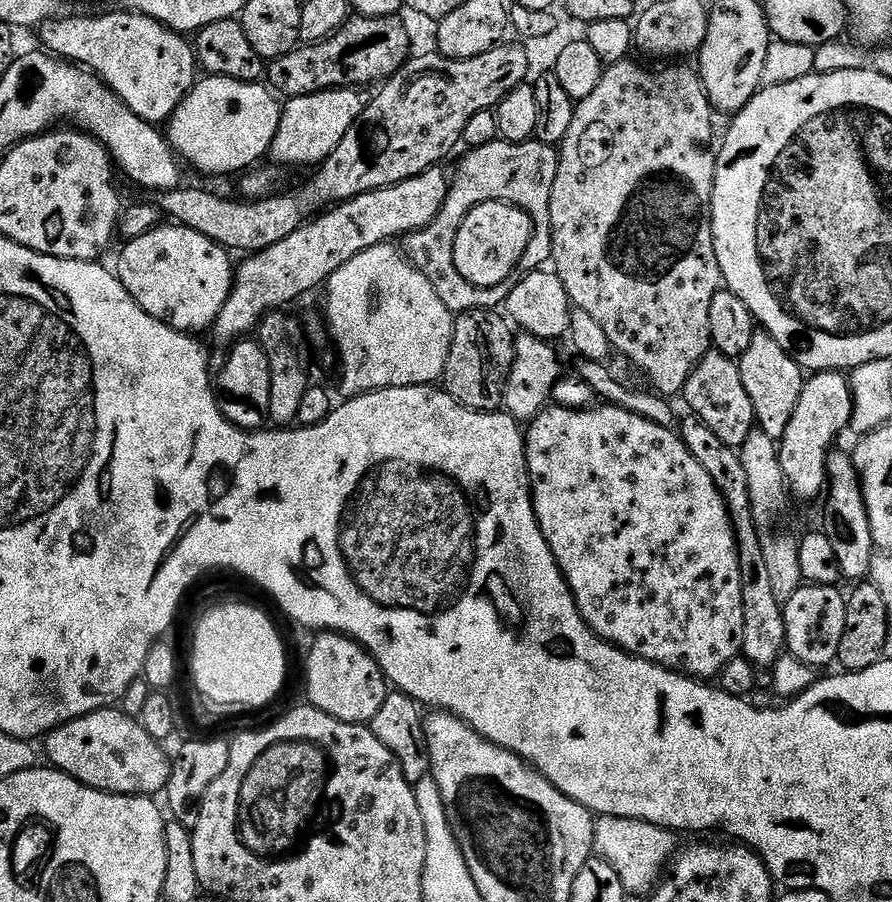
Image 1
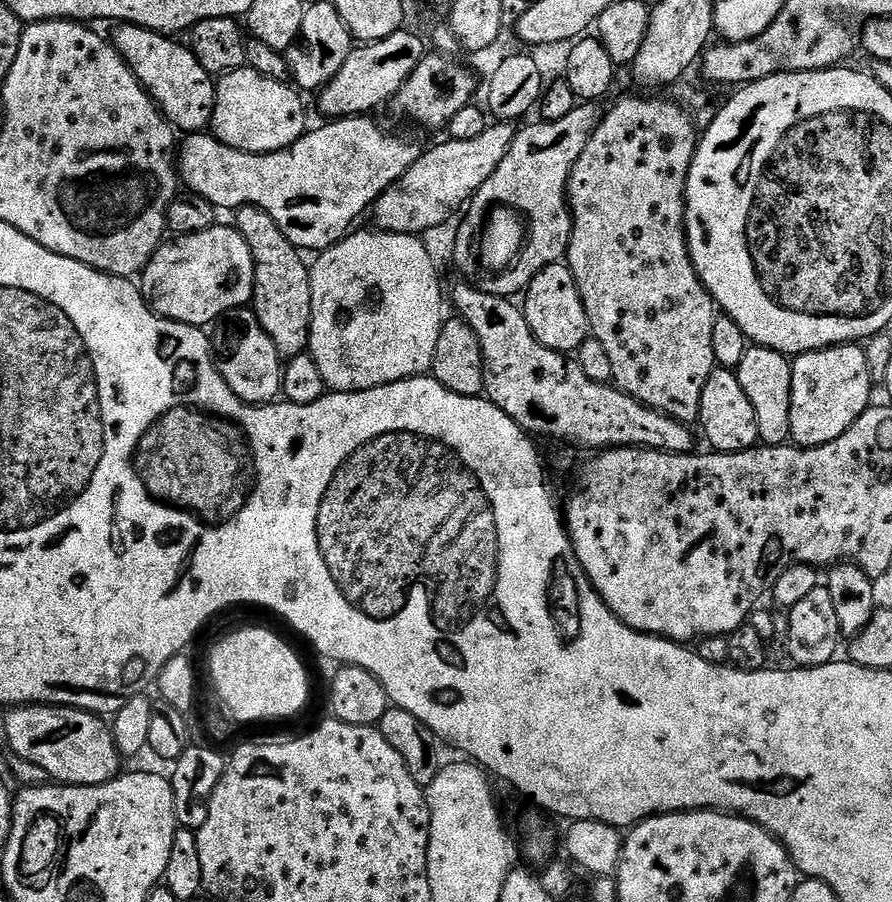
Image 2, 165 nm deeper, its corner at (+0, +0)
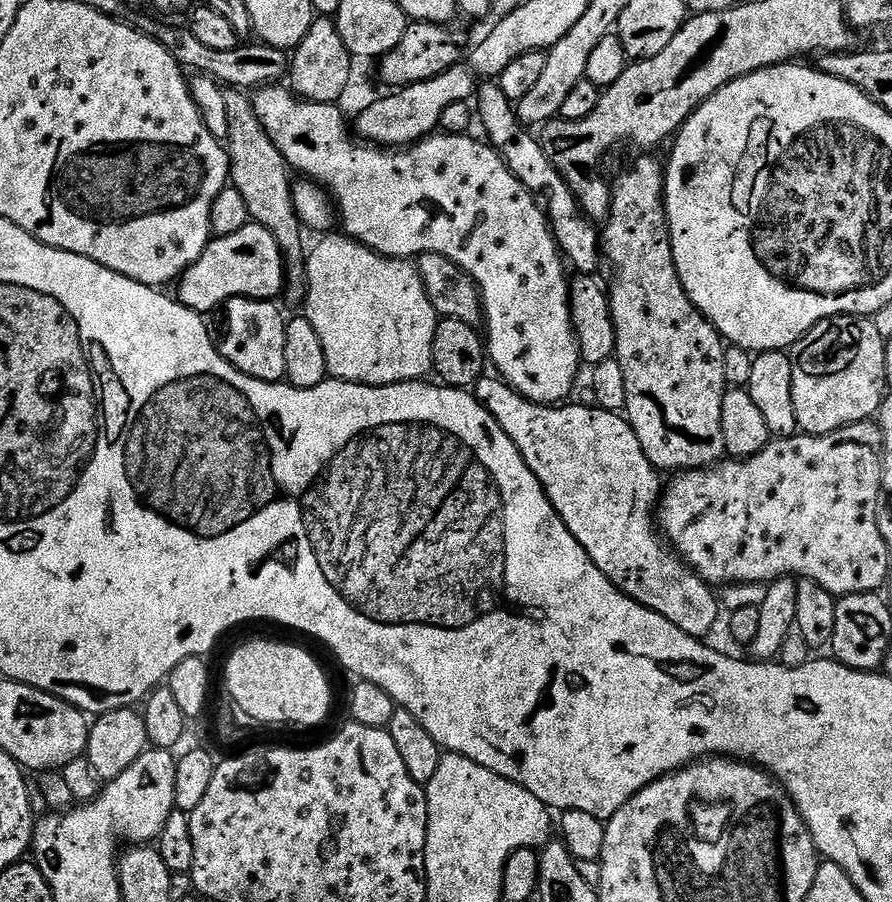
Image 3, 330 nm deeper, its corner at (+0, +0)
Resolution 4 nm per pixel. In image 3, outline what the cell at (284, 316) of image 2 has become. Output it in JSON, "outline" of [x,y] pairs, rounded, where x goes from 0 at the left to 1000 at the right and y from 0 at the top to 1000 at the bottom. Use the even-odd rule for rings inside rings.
{"outline":[[[251,98],[253,109],[253,144],[256,153],[256,184],[258,204],[271,215],[276,224],[278,243],[284,248],[293,248],[303,259],[307,259],[307,268],[312,268],[314,279],[318,284],[322,327],[342,327],[345,318],[345,295],[343,292],[343,274],[341,275],[342,254],[330,233],[327,220],[328,192],[321,175],[307,162],[307,157],[285,126],[283,110],[277,101],[268,98]]]}

